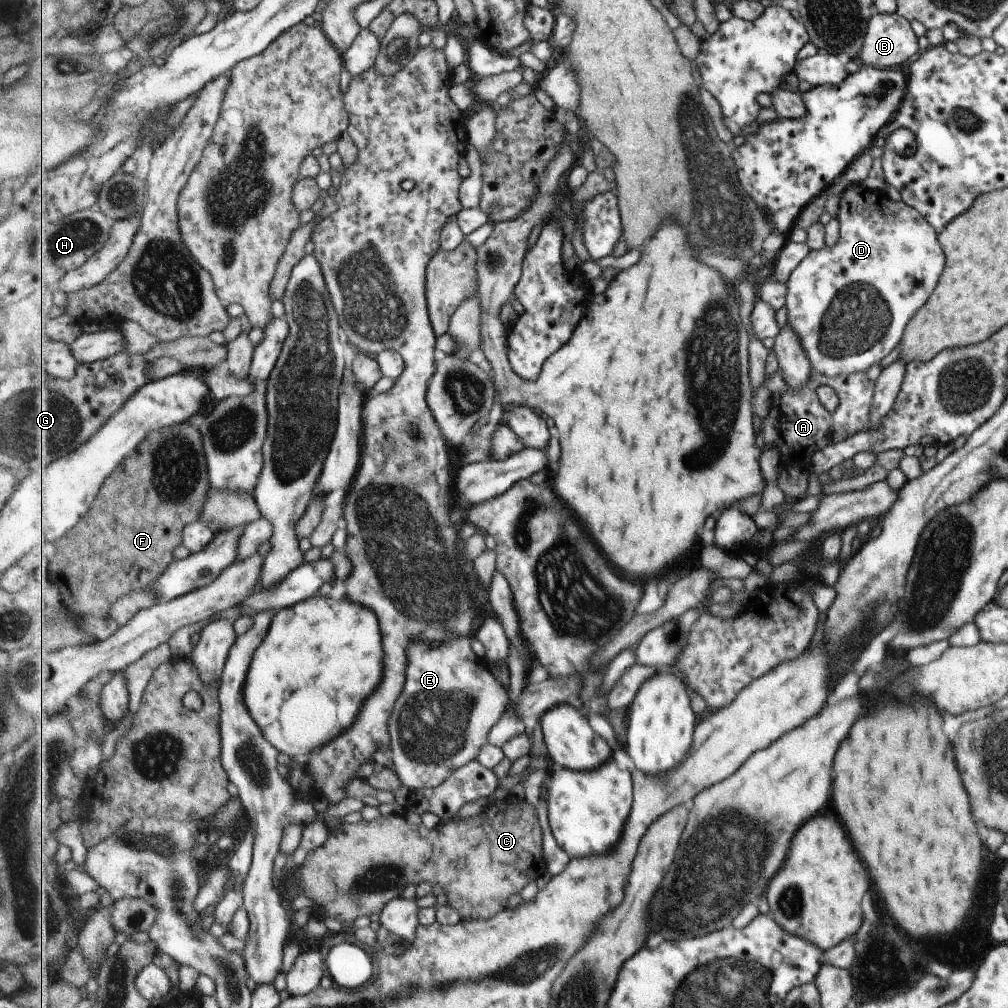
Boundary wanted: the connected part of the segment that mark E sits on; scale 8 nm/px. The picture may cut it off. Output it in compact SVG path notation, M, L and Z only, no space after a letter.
M451 635L442 643L441 641L431 641L429 639L413 639L409 643L409 648L406 650L408 656L408 669L406 670L407 684L403 687L403 696L398 698L396 702L388 725L391 737L390 750L392 751L394 770L398 774L402 785L406 786L412 794L423 789L434 789L438 787L440 784L443 784L455 770L477 759L481 749L489 742L487 738L489 738L491 728L498 724L499 719L504 715L510 704L510 694L507 692L504 684L501 684L501 681L492 673L489 660L487 660L486 656L480 657L475 654L475 650L471 648L471 640L472 638L467 635Z

